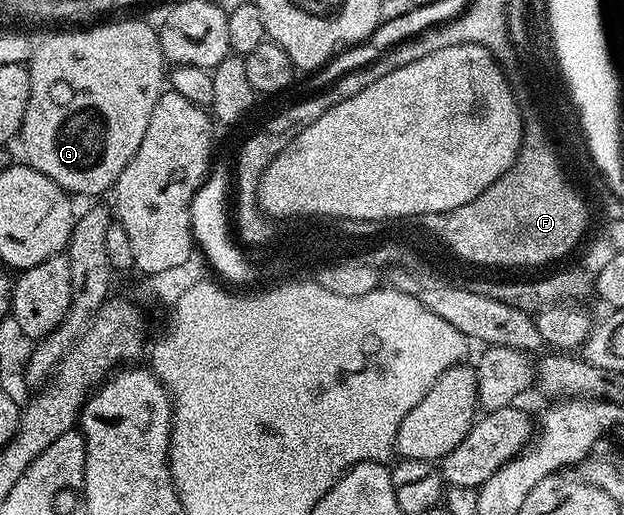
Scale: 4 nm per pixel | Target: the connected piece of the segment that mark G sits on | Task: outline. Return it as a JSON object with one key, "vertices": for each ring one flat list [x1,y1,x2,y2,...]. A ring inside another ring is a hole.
{"vertices":[[113,21,110,25,101,24,105,23,82,28,85,29,82,33,57,33,54,37,47,38,37,50,34,48,27,61,29,98,19,134,21,149,25,152,24,160,32,169,37,169,43,175,47,175,59,188,70,195,101,193,104,189,112,190,116,186,123,167,127,167,131,155,139,151,139,143,143,143,143,134,147,131,147,123,151,123,151,111,155,111,155,103,159,103,161,94,167,89,167,62,161,50,161,38,154,26,152,29,145,21]]}

